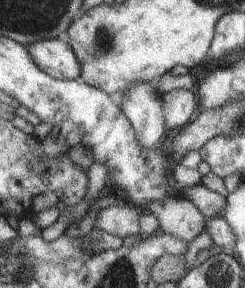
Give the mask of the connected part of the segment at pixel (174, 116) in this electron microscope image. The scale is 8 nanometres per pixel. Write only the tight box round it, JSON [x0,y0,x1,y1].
[162,89,198,129]

